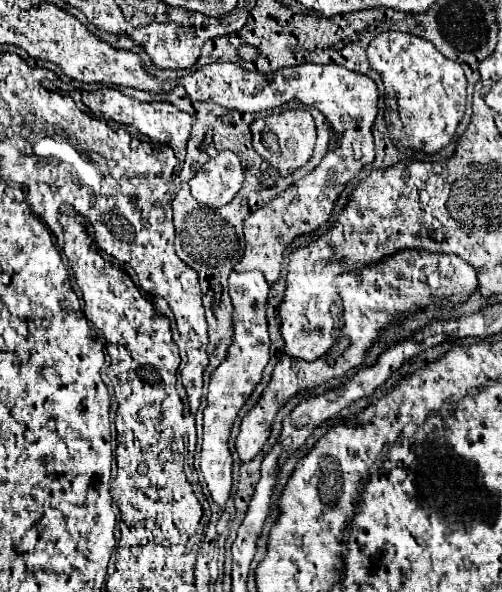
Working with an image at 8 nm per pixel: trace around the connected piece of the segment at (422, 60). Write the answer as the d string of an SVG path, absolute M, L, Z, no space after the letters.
M396 31L376 35L366 53L370 67L382 77L386 91L394 91L396 95L402 121L400 147L424 151L426 155L442 151L452 141L466 111L466 77L462 67L438 53L430 41Z

